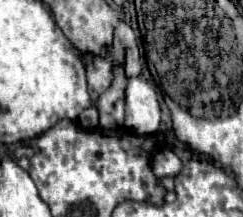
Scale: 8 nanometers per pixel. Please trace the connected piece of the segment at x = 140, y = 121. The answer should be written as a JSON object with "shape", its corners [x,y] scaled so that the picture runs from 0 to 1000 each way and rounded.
{"shape":[[[531,359],[514,415],[514,581],[556,618],[630,618],[663,562],[663,498],[638,406],[588,359]]]}

